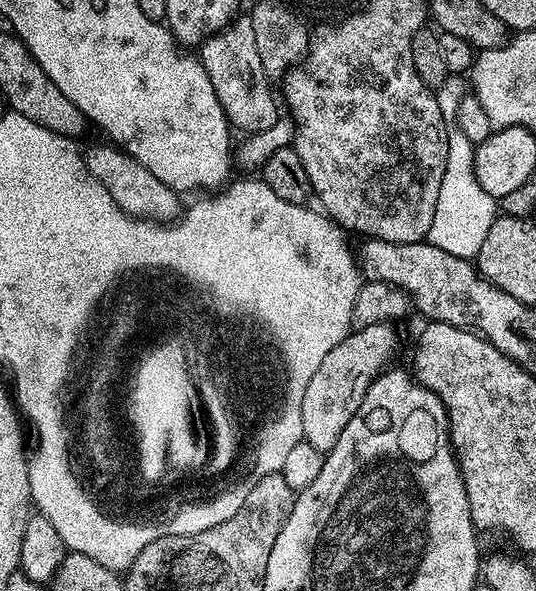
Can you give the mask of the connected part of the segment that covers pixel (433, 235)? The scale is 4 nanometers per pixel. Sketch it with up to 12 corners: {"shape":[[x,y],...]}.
{"shape":[[450,159],[428,243],[473,260],[499,215],[498,201],[474,183],[459,199]]}

